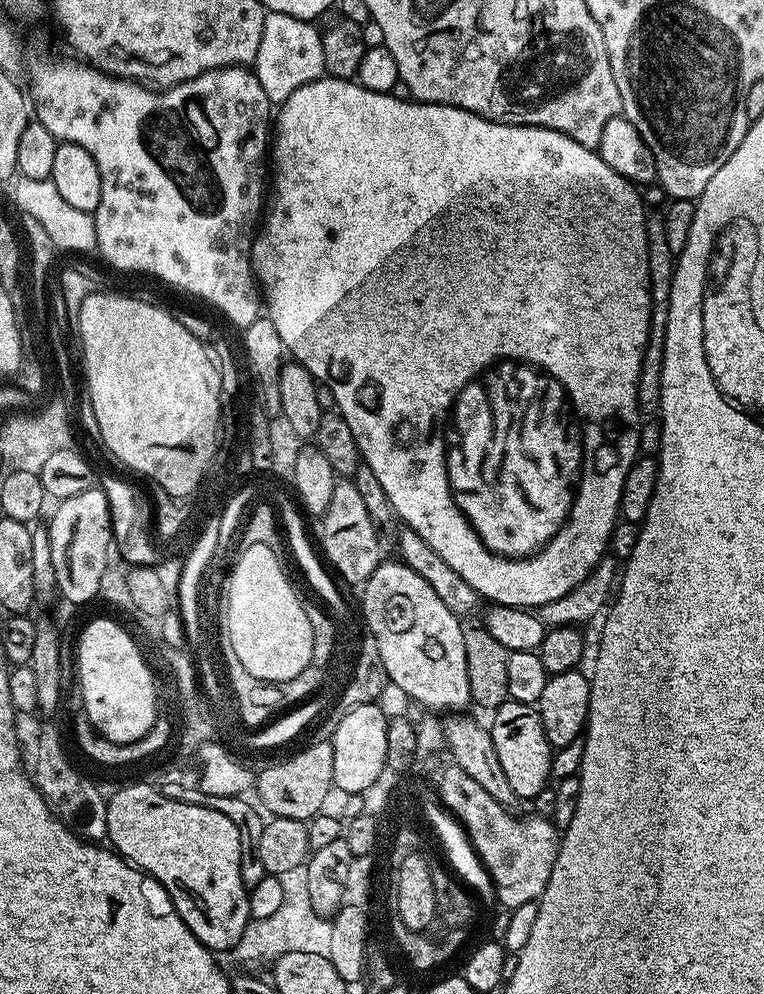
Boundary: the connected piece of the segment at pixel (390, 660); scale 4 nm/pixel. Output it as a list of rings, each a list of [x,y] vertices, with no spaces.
[[[400,558],[381,559],[380,564],[370,574],[370,578],[362,586],[364,592],[364,620],[368,623],[367,631],[377,640],[378,653],[386,668],[389,681],[397,684],[402,692],[408,695],[409,701],[421,704],[424,708],[433,708],[439,714],[456,714],[469,707],[472,695],[470,682],[466,678],[466,646],[464,645],[465,625],[461,617],[450,612],[434,594],[422,575],[416,574],[410,566]]]

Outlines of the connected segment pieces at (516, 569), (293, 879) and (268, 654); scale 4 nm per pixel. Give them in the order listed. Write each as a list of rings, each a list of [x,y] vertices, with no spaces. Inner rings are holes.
[[[321,78],[321,79],[318,79],[318,80],[314,80],[314,81],[312,81],[312,82],[310,82],[310,83],[309,83],[309,84],[308,84],[308,85],[304,85],[304,86],[302,86],[302,87],[301,87],[301,88],[300,88],[300,89],[298,89],[298,90],[296,90],[296,91],[295,91],[295,92],[294,92],[294,94],[292,94],[292,95],[290,95],[290,96],[289,96],[289,97],[288,97],[288,98],[286,98],[286,100],[285,100],[285,101],[284,101],[284,103],[282,103],[282,104],[280,104],[280,105],[279,105],[279,108],[278,108],[278,111],[280,111],[280,113],[278,113],[278,114],[277,114],[277,116],[276,116],[276,113],[275,113],[275,116],[274,116],[274,135],[273,135],[273,136],[272,136],[272,137],[271,137],[271,140],[270,140],[270,199],[269,199],[269,200],[268,200],[268,201],[267,201],[267,204],[266,204],[266,211],[265,211],[265,212],[264,212],[264,213],[263,213],[263,216],[262,216],[262,227],[261,227],[261,228],[260,228],[260,229],[259,229],[259,231],[257,231],[257,233],[256,233],[256,235],[255,235],[255,237],[254,237],[254,239],[253,239],[253,241],[252,241],[252,271],[253,271],[253,273],[254,273],[254,275],[255,275],[255,277],[256,277],[256,279],[257,279],[257,281],[258,281],[258,284],[259,284],[259,287],[260,287],[260,288],[261,288],[261,289],[262,289],[262,300],[263,300],[263,303],[264,303],[264,304],[265,304],[265,305],[266,305],[266,316],[267,316],[267,319],[270,319],[270,320],[272,320],[272,321],[273,321],[273,322],[274,322],[274,327],[275,327],[275,328],[276,328],[276,329],[278,329],[278,338],[282,338],[282,342],[283,342],[283,343],[284,343],[284,347],[285,347],[285,349],[286,349],[286,352],[287,352],[287,355],[288,355],[288,356],[289,356],[289,357],[291,357],[291,359],[292,359],[292,360],[293,360],[293,361],[295,361],[295,363],[298,363],[298,364],[301,364],[301,365],[302,365],[302,366],[306,366],[306,370],[310,370],[310,374],[311,374],[311,375],[312,375],[312,376],[313,376],[313,378],[314,378],[314,379],[316,379],[316,380],[317,380],[317,381],[318,381],[318,382],[319,382],[319,383],[320,383],[320,384],[321,384],[321,385],[323,385],[323,387],[324,387],[324,388],[325,388],[325,389],[327,389],[327,388],[326,388],[326,387],[328,387],[328,388],[329,388],[329,390],[330,390],[330,391],[332,391],[332,400],[333,400],[333,402],[334,402],[334,403],[336,403],[336,404],[333,404],[333,405],[334,405],[334,408],[335,408],[335,411],[337,411],[337,412],[339,412],[339,414],[340,414],[340,415],[341,415],[341,416],[342,416],[342,418],[344,418],[344,419],[345,419],[345,420],[346,420],[346,423],[347,423],[347,425],[349,425],[349,426],[350,426],[350,429],[352,429],[352,431],[353,431],[353,434],[354,434],[354,438],[355,438],[355,439],[356,439],[356,440],[357,440],[357,448],[358,448],[358,450],[359,450],[359,451],[360,451],[360,455],[361,455],[361,457],[362,457],[362,460],[363,460],[363,461],[364,461],[364,462],[366,462],[366,463],[368,463],[368,464],[369,464],[369,466],[370,466],[370,470],[374,470],[374,475],[375,475],[375,477],[376,477],[376,478],[378,478],[378,481],[379,481],[379,485],[381,485],[381,486],[382,486],[382,489],[384,489],[384,491],[385,491],[385,492],[386,492],[386,496],[387,496],[387,497],[388,497],[388,499],[389,499],[389,502],[390,502],[390,506],[391,506],[391,507],[392,507],[392,509],[393,509],[393,511],[394,511],[394,512],[395,512],[395,515],[396,515],[396,516],[397,516],[397,517],[398,517],[398,520],[399,520],[399,523],[400,523],[400,524],[401,524],[401,525],[403,525],[403,527],[405,527],[405,528],[409,528],[409,529],[410,529],[410,530],[412,530],[412,531],[414,531],[414,533],[416,533],[416,534],[418,534],[418,537],[419,537],[419,538],[422,538],[422,540],[423,540],[423,542],[426,542],[426,544],[427,544],[427,546],[430,546],[430,548],[431,548],[431,550],[434,550],[434,552],[435,552],[435,553],[436,553],[436,554],[438,554],[438,556],[439,556],[439,557],[440,557],[440,558],[442,558],[442,561],[444,561],[444,562],[446,562],[446,564],[447,564],[447,565],[449,565],[449,566],[450,566],[450,567],[451,567],[451,569],[453,569],[453,570],[454,570],[454,571],[455,571],[455,573],[457,573],[457,574],[458,574],[458,575],[459,575],[459,577],[461,577],[461,578],[462,578],[462,579],[463,579],[463,581],[465,581],[465,582],[468,582],[468,583],[469,583],[469,584],[470,584],[470,586],[471,586],[471,587],[472,587],[472,588],[473,588],[473,589],[474,589],[474,590],[475,590],[475,591],[476,591],[476,592],[477,592],[477,594],[478,594],[478,596],[479,596],[479,597],[480,597],[480,598],[483,598],[483,599],[484,599],[484,600],[485,600],[485,601],[486,601],[486,599],[488,599],[488,602],[491,602],[491,603],[492,603],[492,604],[505,604],[505,605],[506,605],[506,606],[514,606],[514,607],[515,607],[515,608],[527,608],[527,609],[529,609],[529,610],[539,610],[539,609],[540,609],[540,608],[541,608],[541,607],[543,607],[543,605],[544,605],[544,604],[546,604],[546,603],[550,603],[550,602],[554,602],[554,600],[555,600],[555,599],[558,599],[558,598],[562,598],[562,596],[563,596],[563,595],[566,595],[566,594],[570,594],[570,590],[574,590],[574,588],[575,588],[575,587],[576,587],[576,586],[578,586],[578,584],[579,584],[579,583],[582,583],[582,582],[583,582],[583,580],[584,580],[584,579],[585,579],[585,578],[586,578],[586,577],[587,577],[587,576],[588,576],[588,575],[589,575],[589,574],[590,574],[590,573],[591,573],[591,571],[592,571],[592,570],[594,570],[594,568],[595,568],[595,567],[596,567],[596,566],[598,566],[598,564],[599,564],[599,562],[600,562],[600,560],[601,560],[601,559],[603,559],[603,558],[604,558],[604,557],[605,557],[605,556],[606,556],[606,553],[607,553],[607,552],[608,552],[608,551],[609,551],[609,548],[610,548],[610,541],[611,541],[611,538],[612,538],[612,532],[613,532],[613,530],[615,530],[615,528],[616,528],[616,525],[617,525],[617,523],[618,523],[618,517],[619,517],[619,516],[620,516],[620,499],[621,499],[621,498],[622,498],[622,482],[626,482],[626,474],[627,474],[627,472],[628,472],[628,467],[630,467],[630,466],[631,466],[631,464],[635,464],[635,463],[636,463],[636,461],[637,461],[637,459],[638,459],[638,449],[639,449],[639,446],[640,446],[640,433],[639,433],[639,431],[638,431],[638,419],[637,419],[637,420],[636,420],[636,416],[637,416],[637,417],[638,417],[638,409],[637,409],[637,407],[636,407],[636,383],[637,383],[637,382],[638,382],[638,378],[639,378],[639,377],[640,377],[640,363],[641,363],[641,362],[642,362],[642,358],[643,358],[643,357],[644,357],[644,348],[645,348],[645,346],[647,346],[647,344],[648,344],[648,331],[650,331],[650,329],[652,329],[652,326],[653,326],[653,323],[654,323],[654,321],[653,321],[653,319],[652,319],[652,297],[653,297],[653,295],[654,295],[654,289],[652,289],[652,288],[651,288],[651,286],[650,286],[650,285],[648,285],[648,228],[647,228],[647,226],[646,226],[646,225],[644,225],[644,204],[643,204],[643,202],[642,202],[642,201],[640,201],[640,196],[639,196],[639,194],[638,194],[638,193],[636,193],[636,192],[639,192],[639,191],[638,191],[638,188],[637,188],[637,185],[634,185],[634,184],[631,184],[631,183],[630,183],[630,181],[628,181],[628,180],[627,180],[627,179],[626,179],[626,178],[622,178],[622,177],[621,177],[621,176],[619,176],[619,174],[617,174],[617,172],[615,172],[615,171],[614,171],[614,170],[610,170],[610,166],[606,166],[606,162],[602,162],[602,158],[601,158],[601,157],[600,157],[600,154],[599,154],[599,151],[596,151],[596,150],[593,150],[593,149],[590,149],[590,148],[587,148],[587,147],[586,147],[586,146],[582,146],[582,145],[581,145],[581,144],[579,144],[579,143],[578,143],[578,142],[574,142],[574,138],[570,138],[570,137],[569,137],[569,136],[567,136],[567,135],[566,135],[566,134],[562,134],[562,133],[561,133],[561,132],[559,132],[559,131],[558,131],[558,130],[554,130],[554,129],[553,129],[553,128],[535,128],[535,127],[534,127],[534,126],[533,126],[533,124],[499,124],[499,122],[497,122],[497,121],[496,121],[496,120],[487,120],[487,119],[486,119],[486,118],[482,118],[482,117],[481,117],[481,116],[479,116],[479,115],[478,115],[478,114],[474,114],[474,113],[473,113],[473,112],[467,112],[467,111],[466,111],[466,110],[462,110],[462,109],[461,109],[461,108],[455,108],[455,107],[454,107],[454,106],[450,106],[450,105],[449,105],[449,104],[426,104],[426,103],[423,103],[423,102],[417,102],[417,101],[415,101],[415,100],[413,100],[413,99],[411,99],[411,98],[403,98],[403,99],[404,99],[404,100],[399,100],[399,98],[398,98],[398,97],[396,97],[396,94],[389,94],[389,93],[387,93],[387,92],[375,92],[375,91],[374,91],[374,90],[366,90],[366,89],[365,89],[365,88],[364,88],[364,87],[363,87],[363,86],[362,86],[362,85],[361,85],[361,84],[360,84],[360,83],[359,83],[359,82],[353,82],[353,81],[352,81],[352,80],[351,80],[351,79],[331,79],[331,78]],[[499,360],[521,360],[521,362],[522,362],[522,363],[524,363],[524,364],[496,364],[496,363],[498,363],[498,362],[499,362]],[[491,364],[496,364],[496,365],[494,365],[494,366],[493,366],[493,368],[492,368],[492,369],[490,369],[490,370],[489,370],[489,372],[488,372],[488,373],[486,373],[486,374],[485,374],[485,376],[480,376],[480,377],[478,377],[478,378],[477,378],[477,380],[472,380],[472,379],[474,379],[474,378],[475,378],[475,376],[476,376],[476,375],[478,375],[478,374],[479,374],[479,372],[484,372],[484,371],[486,371],[486,370],[487,370],[487,368],[488,368],[488,367],[490,367],[490,366],[491,366]],[[563,387],[564,387],[564,388],[565,388],[565,390],[566,390],[566,391],[568,391],[568,396],[569,396],[569,398],[570,398],[570,399],[572,399],[572,404],[573,404],[573,406],[574,406],[574,407],[576,407],[576,412],[577,412],[577,414],[578,414],[578,415],[580,415],[580,416],[584,416],[584,420],[585,420],[585,422],[586,422],[586,423],[588,423],[588,425],[586,425],[586,426],[585,426],[585,428],[584,428],[584,436],[585,436],[585,440],[584,440],[584,444],[585,444],[585,446],[586,446],[586,447],[588,447],[588,448],[589,448],[589,450],[590,450],[590,451],[592,451],[592,453],[590,453],[590,454],[589,454],[589,456],[588,456],[588,460],[589,460],[589,462],[590,462],[590,463],[592,463],[592,468],[593,468],[593,470],[594,470],[594,471],[596,471],[596,472],[584,472],[584,473],[582,473],[582,474],[581,474],[581,476],[580,476],[580,428],[579,428],[579,426],[578,426],[578,425],[576,425],[576,420],[575,420],[575,418],[574,418],[574,417],[572,417],[572,408],[571,408],[571,406],[570,406],[570,405],[568,405],[568,396],[567,396],[567,394],[566,394],[566,393],[564,393],[564,388],[563,388]],[[455,400],[456,400],[456,409],[454,409],[454,410],[453,410],[453,412],[452,412],[452,424],[453,424],[453,426],[454,426],[454,427],[456,427],[456,452],[457,452],[457,454],[458,454],[458,455],[460,455],[460,456],[452,456],[452,457],[450,457],[450,458],[449,458],[449,460],[447,460],[447,458],[446,458],[446,457],[444,457],[444,436],[443,436],[443,432],[444,432],[444,419],[446,419],[446,418],[447,418],[447,416],[448,416],[448,411],[450,411],[450,410],[451,410],[451,408],[452,408],[452,403],[454,403],[454,402],[455,402]],[[508,556],[528,556],[528,557],[526,557],[526,558],[525,558],[525,560],[511,560],[511,558],[510,558],[510,557],[508,557]]]
[[[307,863],[295,866],[279,877],[282,882],[282,903],[274,914],[270,914],[270,918],[251,921],[250,939],[236,945],[234,956],[240,960],[262,960],[293,952],[294,954],[322,954],[327,957],[330,954],[328,924],[320,919],[314,908],[310,906]]]
[[[256,545],[250,550],[241,551],[232,568],[232,577],[228,580],[228,629],[231,645],[238,654],[239,661],[255,680],[265,684],[283,684],[288,679],[306,670],[312,664],[314,638],[310,630],[310,618],[306,618],[305,601],[292,589],[288,576],[284,573],[284,564],[276,558],[268,546]]]

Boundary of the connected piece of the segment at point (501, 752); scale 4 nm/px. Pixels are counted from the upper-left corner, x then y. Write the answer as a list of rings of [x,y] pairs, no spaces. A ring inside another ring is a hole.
[[[507,699],[502,707],[495,709],[493,716],[496,717],[490,723],[490,731],[494,754],[498,754],[498,762],[510,782],[510,790],[514,790],[521,801],[532,802],[539,791],[549,787],[554,751],[546,738],[546,730],[542,730],[539,707]]]

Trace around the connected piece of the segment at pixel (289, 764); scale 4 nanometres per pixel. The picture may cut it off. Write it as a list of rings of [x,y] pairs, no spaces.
[[[324,739],[294,753],[289,760],[272,764],[258,772],[254,780],[254,792],[255,795],[260,795],[259,803],[262,808],[264,803],[265,813],[307,822],[313,816],[321,815],[323,808],[320,807],[327,802],[328,791],[333,791],[334,788],[333,778],[334,750],[331,743]]]

